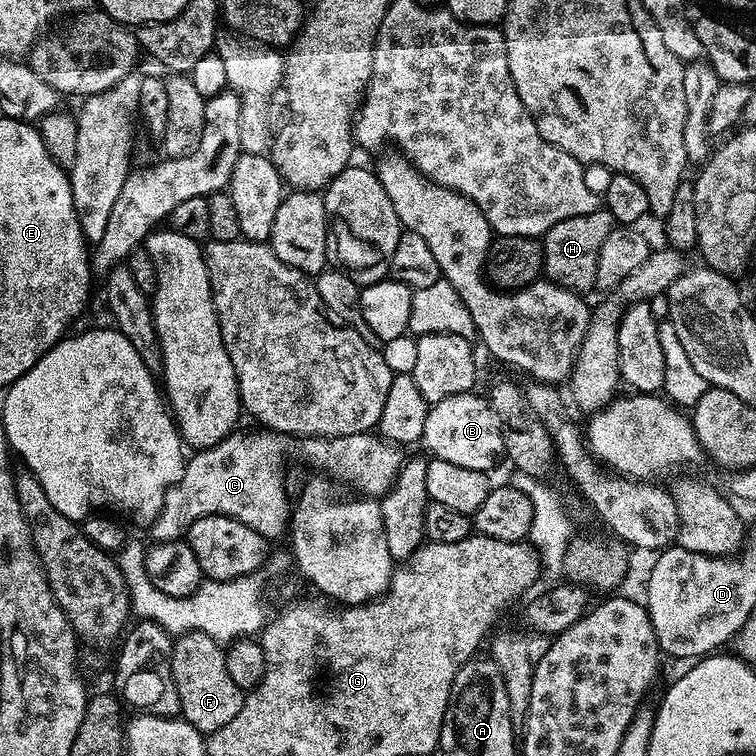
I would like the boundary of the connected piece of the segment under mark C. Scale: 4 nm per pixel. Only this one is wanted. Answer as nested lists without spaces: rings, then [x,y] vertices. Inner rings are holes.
[[[241,430],[233,431],[223,441],[212,448],[201,448],[196,457],[189,459],[184,465],[184,473],[176,484],[168,487],[166,498],[162,502],[162,510],[151,522],[152,540],[157,544],[165,544],[171,540],[187,537],[190,526],[198,518],[207,516],[229,516],[246,526],[250,526],[258,534],[266,538],[285,535],[290,524],[290,496],[284,493],[284,443],[285,437],[271,430],[256,430],[247,436]]]

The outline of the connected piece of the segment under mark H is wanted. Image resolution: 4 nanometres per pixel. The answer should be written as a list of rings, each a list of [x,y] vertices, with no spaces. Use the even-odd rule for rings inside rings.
[[[595,208],[590,214],[582,214],[578,218],[566,218],[544,233],[544,271],[543,275],[553,284],[568,288],[572,292],[588,294],[596,288],[598,274],[598,250],[614,227],[612,215],[607,208]]]

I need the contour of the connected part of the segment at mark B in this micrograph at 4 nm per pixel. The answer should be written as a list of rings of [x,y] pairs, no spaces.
[[[463,392],[440,399],[429,407],[423,430],[423,445],[435,459],[453,462],[480,471],[491,471],[494,462],[503,457],[500,425],[489,401],[476,392]]]

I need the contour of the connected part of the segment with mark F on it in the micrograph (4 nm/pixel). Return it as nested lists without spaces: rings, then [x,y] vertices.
[[[195,630],[177,635],[172,645],[172,677],[178,690],[180,716],[205,734],[230,722],[244,705],[245,693],[230,678],[224,655],[225,649],[217,640]]]

